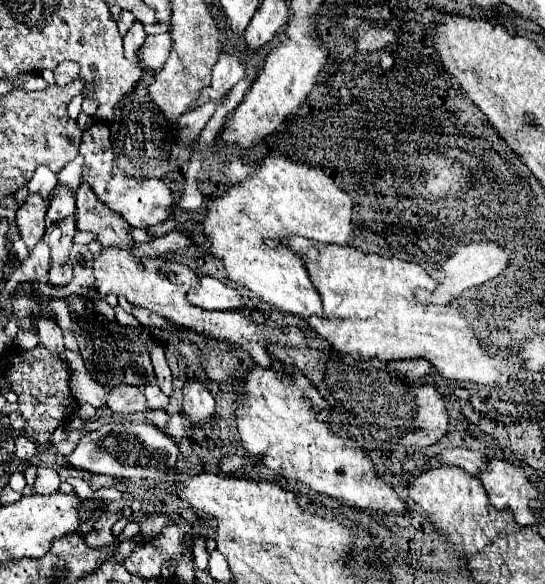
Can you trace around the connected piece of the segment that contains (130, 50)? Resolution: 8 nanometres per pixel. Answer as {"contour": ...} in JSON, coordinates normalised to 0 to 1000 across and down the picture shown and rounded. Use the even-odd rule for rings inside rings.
{"contour":[[[248,39],[237,57],[226,63],[226,87],[233,94],[233,101],[240,101],[248,111],[259,115],[259,104],[255,104],[255,87],[266,74],[266,53],[262,53],[262,43],[259,39]]]}

